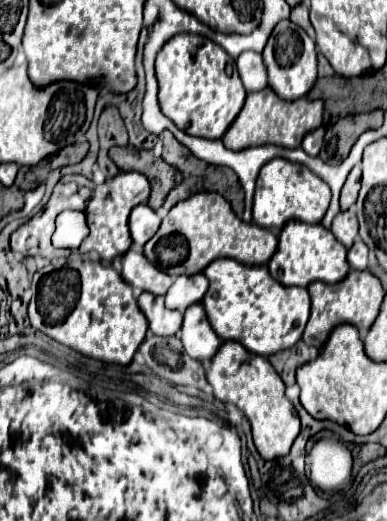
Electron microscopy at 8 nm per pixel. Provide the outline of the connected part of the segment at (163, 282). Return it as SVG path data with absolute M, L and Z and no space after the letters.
M129 250L121 256L123 260L123 270L121 276L127 284L131 284L133 288L139 288L143 292L151 292L157 296L165 296L169 286L171 286L171 278L167 274L163 274L161 270L155 270L155 266L151 266L151 262L147 262L147 258L143 258L141 252Z

